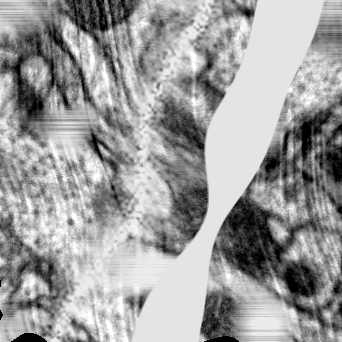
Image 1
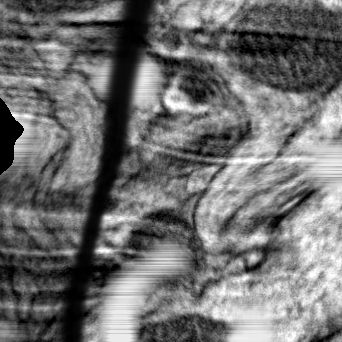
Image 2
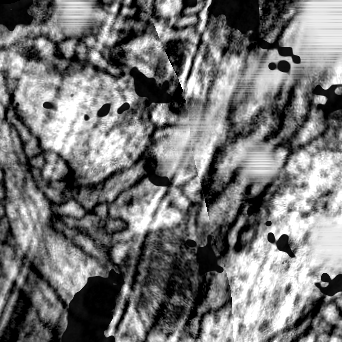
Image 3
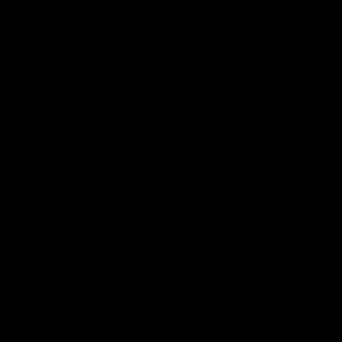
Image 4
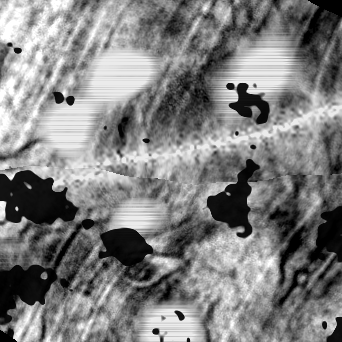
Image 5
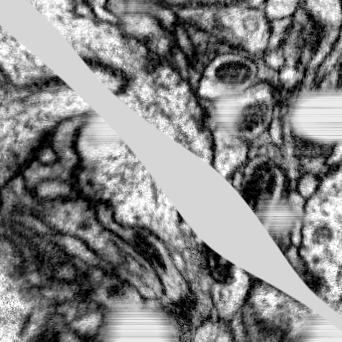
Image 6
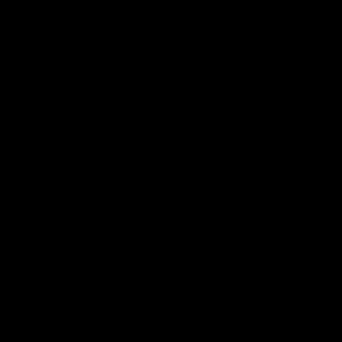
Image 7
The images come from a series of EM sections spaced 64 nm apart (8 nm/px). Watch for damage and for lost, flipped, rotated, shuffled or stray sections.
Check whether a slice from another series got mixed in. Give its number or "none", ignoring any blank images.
none

